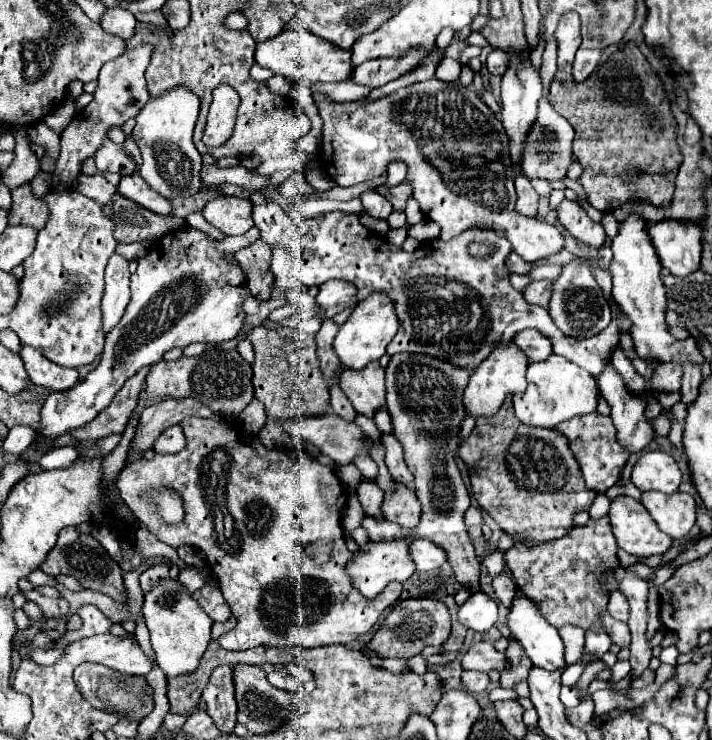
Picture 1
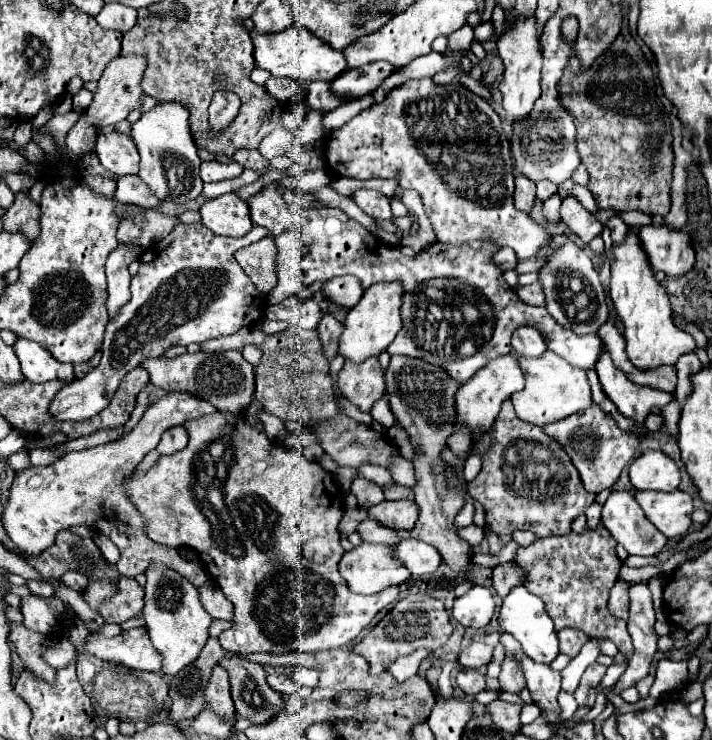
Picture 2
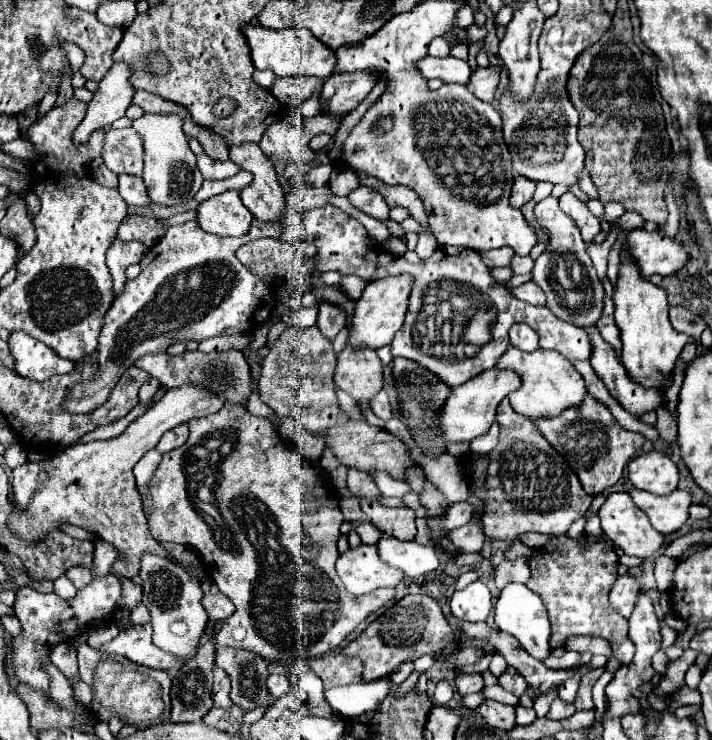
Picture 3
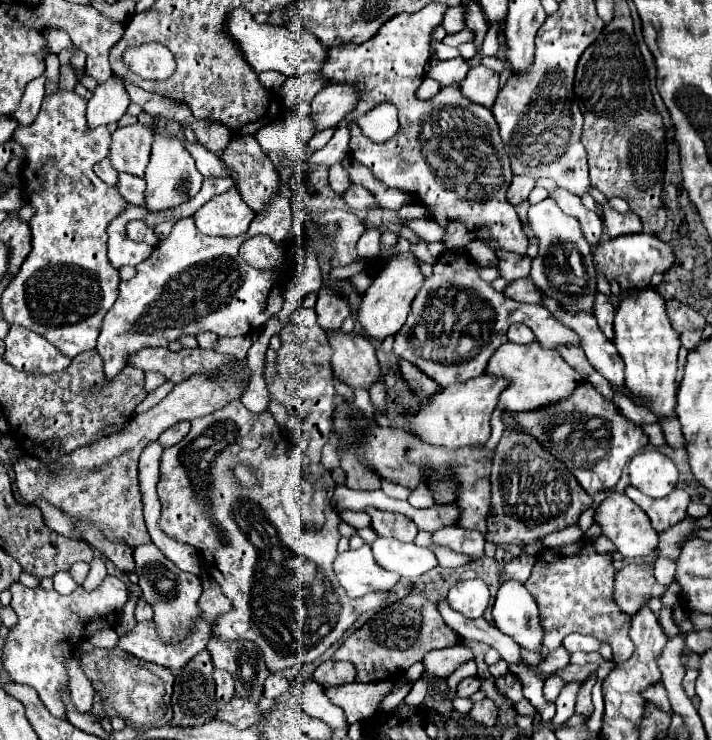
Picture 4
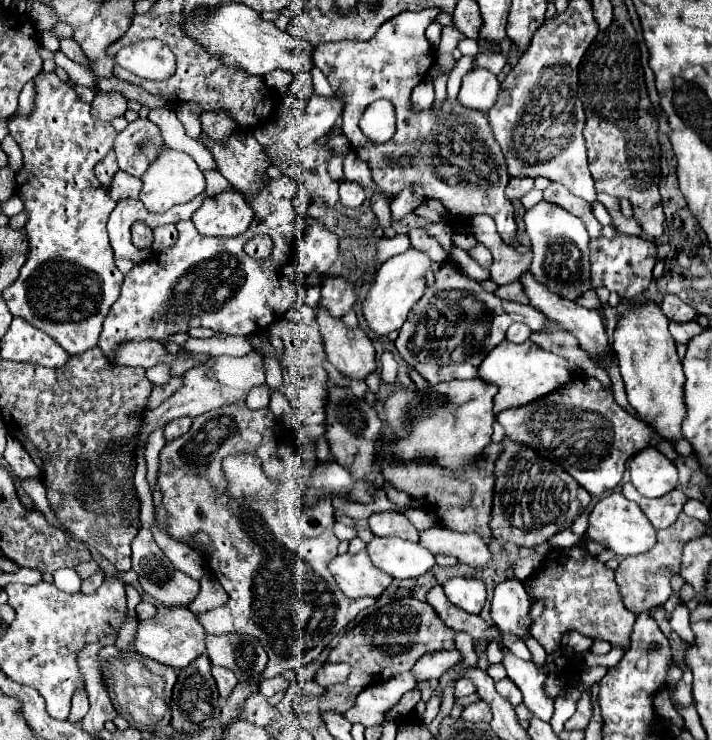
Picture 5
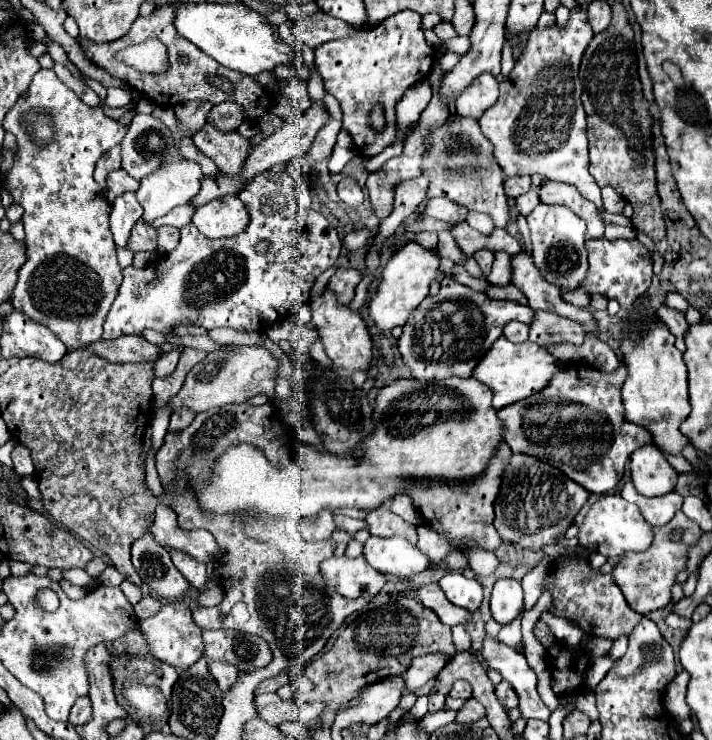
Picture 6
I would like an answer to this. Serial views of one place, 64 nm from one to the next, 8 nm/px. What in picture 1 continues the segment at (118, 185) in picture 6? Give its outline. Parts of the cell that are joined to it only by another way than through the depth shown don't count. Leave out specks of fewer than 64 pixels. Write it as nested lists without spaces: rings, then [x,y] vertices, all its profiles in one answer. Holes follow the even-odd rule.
[[[134,172],[132,176],[124,176],[124,178],[120,180],[118,192],[120,192],[124,198],[134,200],[136,204],[148,208],[150,212],[154,212],[154,214],[158,214],[158,216],[172,216],[172,204],[170,204],[170,200],[166,200],[166,198],[160,196],[156,190],[152,190],[152,188],[148,186],[148,182],[146,182],[138,172]]]

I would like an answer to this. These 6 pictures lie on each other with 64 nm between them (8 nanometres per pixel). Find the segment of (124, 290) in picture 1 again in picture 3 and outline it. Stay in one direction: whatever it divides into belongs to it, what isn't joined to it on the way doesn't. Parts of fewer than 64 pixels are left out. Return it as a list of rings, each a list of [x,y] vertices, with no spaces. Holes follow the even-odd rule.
[[[118,238],[114,240],[112,248],[106,252],[106,266],[108,266],[110,276],[112,276],[114,296],[118,296],[120,292],[124,292],[126,268],[132,262],[140,262],[146,252],[148,252],[148,248],[144,244],[138,244],[138,242],[122,242]]]

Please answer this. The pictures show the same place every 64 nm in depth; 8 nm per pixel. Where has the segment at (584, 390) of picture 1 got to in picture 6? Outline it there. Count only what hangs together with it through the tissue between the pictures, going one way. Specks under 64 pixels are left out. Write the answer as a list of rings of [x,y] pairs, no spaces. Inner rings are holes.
[[[502,336],[484,354],[484,358],[480,360],[480,364],[474,370],[474,378],[492,388],[492,392],[494,392],[494,402],[492,404],[494,404],[496,410],[500,410],[508,404],[520,402],[520,400],[532,396],[532,394],[540,392],[540,388],[550,384],[552,376],[556,376],[560,366],[564,366],[564,362],[554,358],[546,348],[542,348],[542,346],[538,346],[530,340],[526,340],[522,344],[512,344]]]

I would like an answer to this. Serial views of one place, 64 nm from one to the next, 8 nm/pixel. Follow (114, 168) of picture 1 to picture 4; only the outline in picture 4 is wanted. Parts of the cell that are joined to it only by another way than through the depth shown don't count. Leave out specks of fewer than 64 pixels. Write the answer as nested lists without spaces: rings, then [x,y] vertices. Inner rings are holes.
[[[132,124],[112,132],[110,142],[110,164],[118,172],[132,176],[144,176],[144,168],[150,158],[152,132],[142,124]]]

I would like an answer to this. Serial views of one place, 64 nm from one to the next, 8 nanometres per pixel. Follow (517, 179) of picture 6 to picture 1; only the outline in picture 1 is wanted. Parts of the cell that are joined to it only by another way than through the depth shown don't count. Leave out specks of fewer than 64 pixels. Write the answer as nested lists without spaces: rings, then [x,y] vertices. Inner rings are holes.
[[[518,176],[516,178],[516,194],[518,194],[518,202],[516,202],[516,210],[522,216],[530,216],[534,218],[538,212],[538,194],[532,188],[530,180],[526,176]]]

